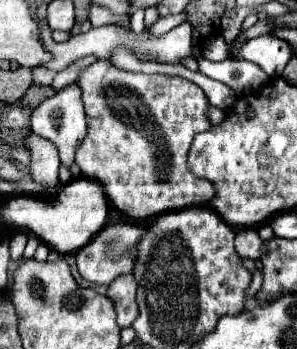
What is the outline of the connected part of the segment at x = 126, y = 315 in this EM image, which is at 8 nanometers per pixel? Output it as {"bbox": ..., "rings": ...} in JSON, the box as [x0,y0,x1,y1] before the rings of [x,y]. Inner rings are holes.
{"bbox":[108,276,138,328],"rings":[[[120,276],[108,286],[108,298],[114,302],[118,314],[118,326],[128,328],[138,316],[138,302],[136,302],[136,280],[134,276]]]}

